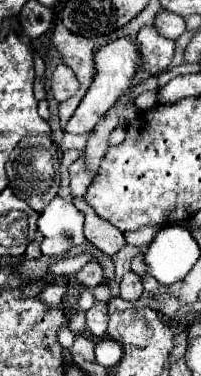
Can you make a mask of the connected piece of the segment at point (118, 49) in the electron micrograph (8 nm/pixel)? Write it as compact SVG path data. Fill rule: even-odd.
M127 37L117 39L117 41L109 43L109 45L105 45L103 49L99 49L99 53L97 53L95 57L97 57L97 59L95 59L95 61L97 61L97 63L95 63L97 75L95 75L95 79L93 79L93 83L91 83L87 95L85 95L83 101L79 103L77 111L73 113L73 117L69 119L69 123L65 125L65 131L67 131L67 133L91 133L93 127L97 125L97 121L99 121L99 119L107 113L107 109L117 101L117 97L119 97L125 89L131 87L131 79L133 79L133 75L135 75L135 71L137 71L137 61L141 63L141 59L137 59L137 45L135 45L131 39L127 39Z

